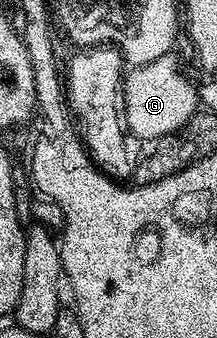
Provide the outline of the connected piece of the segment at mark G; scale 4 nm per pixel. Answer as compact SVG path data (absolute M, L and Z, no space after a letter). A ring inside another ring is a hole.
M176 55L155 58L155 62L147 62L130 67L123 76L123 123L130 133L133 132L141 140L156 142L167 134L180 132L182 126L196 116L198 85L185 77Z

